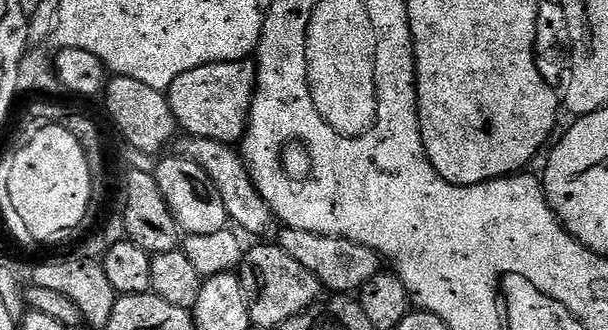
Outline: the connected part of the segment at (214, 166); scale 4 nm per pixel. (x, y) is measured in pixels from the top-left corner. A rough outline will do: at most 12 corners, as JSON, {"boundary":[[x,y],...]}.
{"boundary":[[176,137],[173,152],[209,175],[228,219],[255,235],[274,225],[240,151]]}

